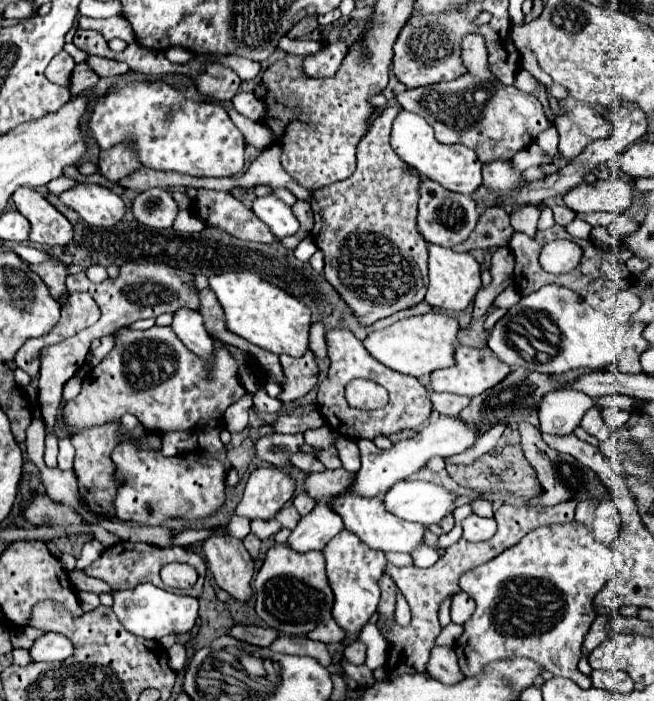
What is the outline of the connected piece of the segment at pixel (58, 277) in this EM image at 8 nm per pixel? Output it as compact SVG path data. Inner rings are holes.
M55 261L55 263L43 263L43 265L31 265L33 271L37 271L37 275L47 283L51 295L59 301L59 297L65 293L65 263Z

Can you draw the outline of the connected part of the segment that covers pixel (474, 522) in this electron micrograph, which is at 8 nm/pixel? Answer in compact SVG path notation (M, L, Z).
M475 513L463 519L463 537L467 541L487 541L497 533L497 523L495 519L485 519Z

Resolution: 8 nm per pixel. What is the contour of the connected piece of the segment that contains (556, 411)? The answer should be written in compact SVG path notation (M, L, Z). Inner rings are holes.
M573 389L551 391L541 399L537 409L541 431L553 435L567 435L581 423L581 417L593 405L601 405L599 399L593 399L581 391Z

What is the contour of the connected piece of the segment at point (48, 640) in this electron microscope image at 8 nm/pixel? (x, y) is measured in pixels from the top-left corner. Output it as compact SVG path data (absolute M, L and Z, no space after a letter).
M59 633L41 635L29 649L33 661L63 661L73 653L73 645Z

